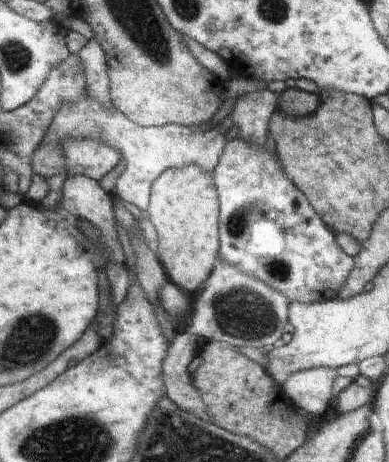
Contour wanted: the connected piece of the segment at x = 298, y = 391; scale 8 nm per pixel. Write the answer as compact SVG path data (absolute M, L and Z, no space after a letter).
M311 368L299 370L290 375L281 385L284 394L291 399L297 409L307 414L309 418L321 416L330 406L333 380L337 377L334 368Z

